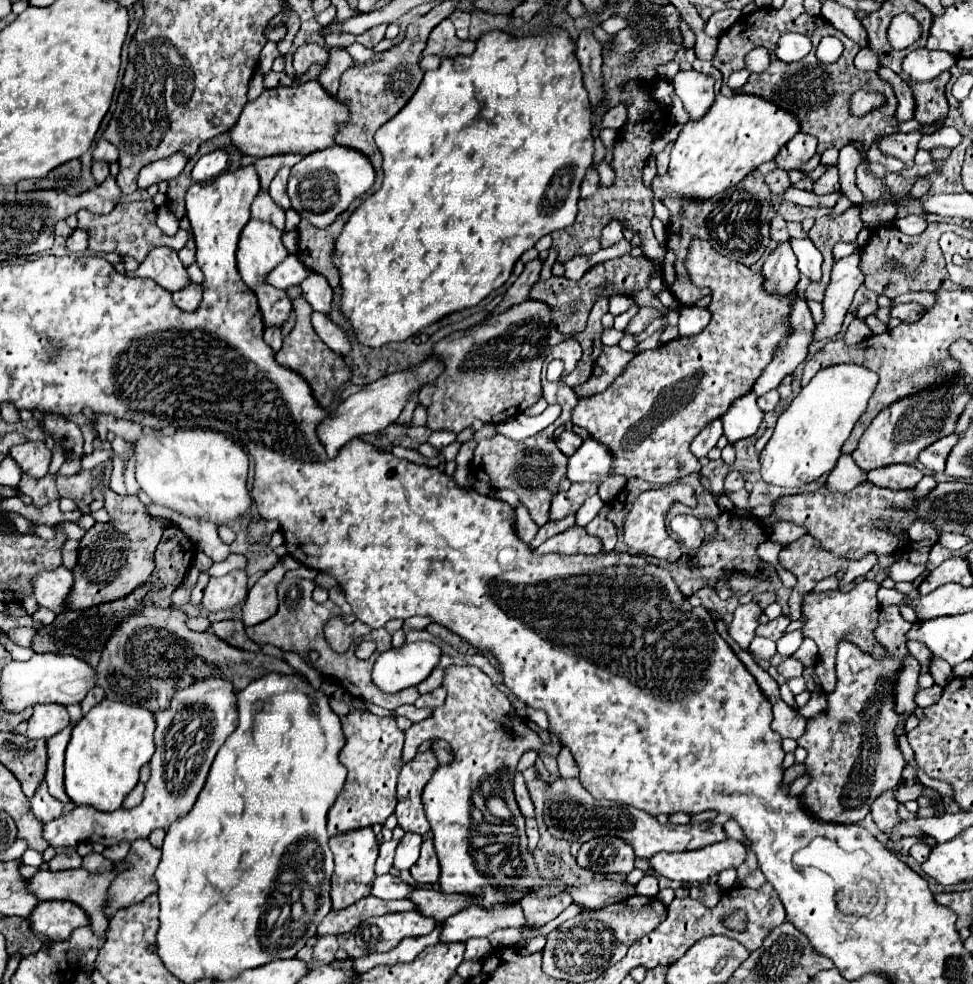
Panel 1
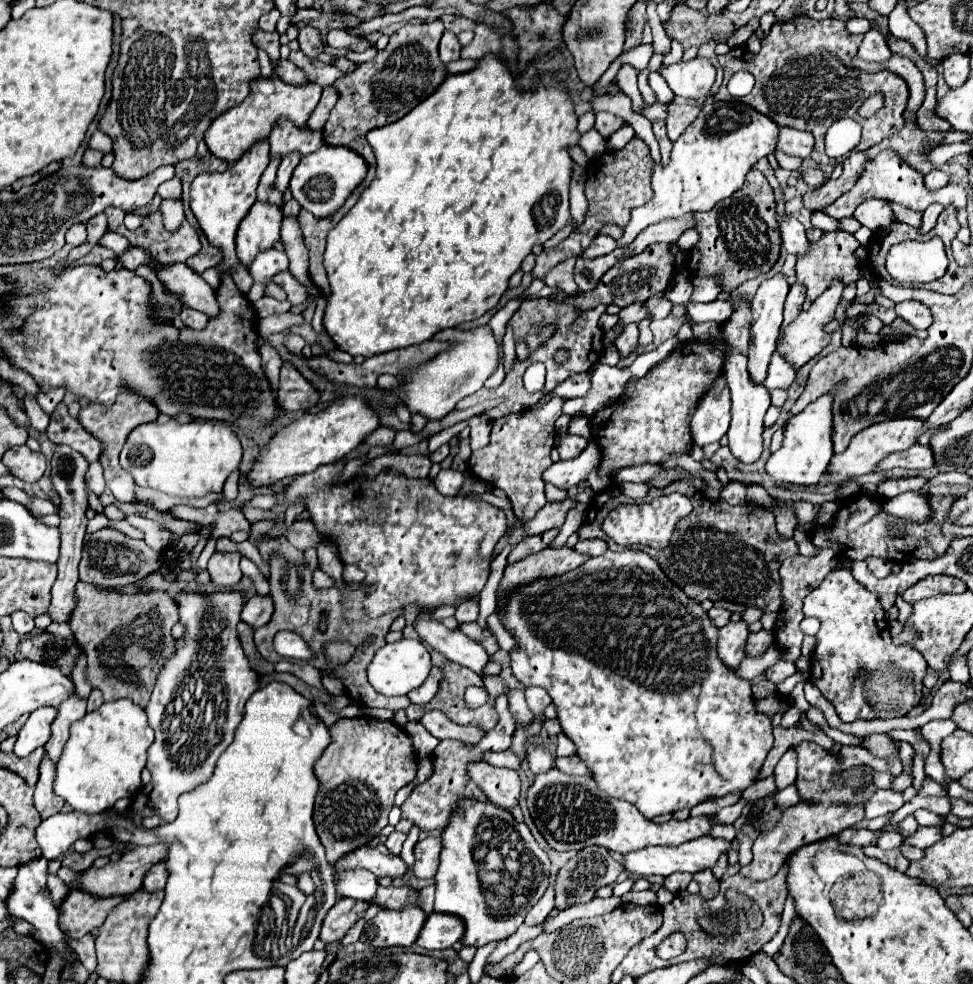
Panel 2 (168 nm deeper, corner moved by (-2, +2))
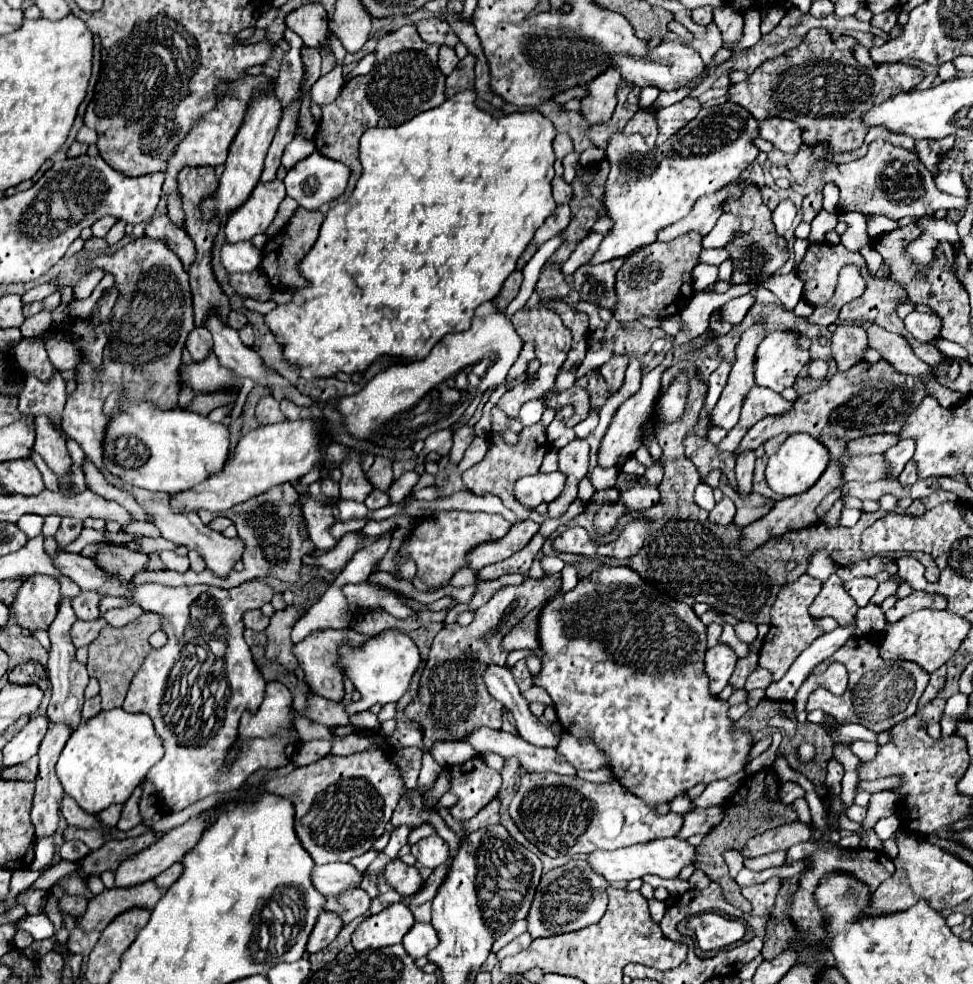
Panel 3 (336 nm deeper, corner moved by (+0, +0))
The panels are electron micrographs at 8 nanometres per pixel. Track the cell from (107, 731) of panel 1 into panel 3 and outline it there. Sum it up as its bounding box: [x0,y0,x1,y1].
[56,708,164,814]

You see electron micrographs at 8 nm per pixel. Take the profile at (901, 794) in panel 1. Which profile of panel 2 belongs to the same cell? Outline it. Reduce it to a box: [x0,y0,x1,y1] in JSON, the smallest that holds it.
[866,790,904,818]

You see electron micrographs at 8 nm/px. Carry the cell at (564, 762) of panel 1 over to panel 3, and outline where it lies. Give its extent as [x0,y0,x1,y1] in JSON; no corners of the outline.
[578,770,614,784]

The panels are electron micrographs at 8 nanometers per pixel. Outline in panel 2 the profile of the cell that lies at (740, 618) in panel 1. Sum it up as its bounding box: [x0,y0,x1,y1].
[718,620,748,668]

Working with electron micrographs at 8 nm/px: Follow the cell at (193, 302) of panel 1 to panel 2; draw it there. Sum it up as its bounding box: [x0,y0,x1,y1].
[180,306,208,330]

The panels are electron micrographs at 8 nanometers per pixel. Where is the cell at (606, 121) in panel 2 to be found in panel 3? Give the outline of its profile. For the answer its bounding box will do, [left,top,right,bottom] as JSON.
[588,102,758,264]

